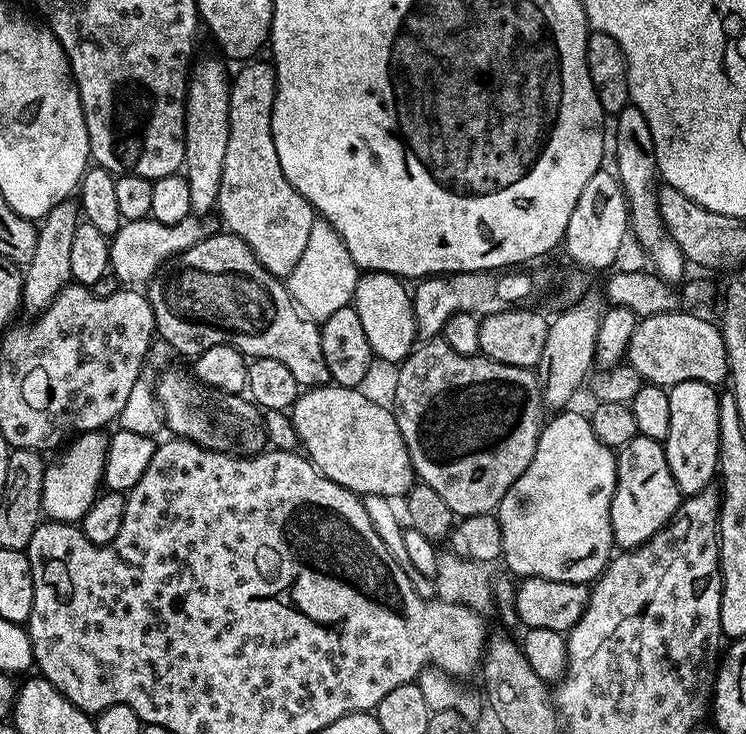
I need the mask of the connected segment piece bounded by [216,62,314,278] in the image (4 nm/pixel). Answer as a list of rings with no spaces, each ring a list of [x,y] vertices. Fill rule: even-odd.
[[[248,62],[230,84],[230,142],[226,145],[226,163],[222,166],[222,186],[218,190],[216,208],[223,227],[232,235],[242,238],[246,246],[262,262],[270,274],[286,278],[298,266],[302,250],[310,238],[310,226],[314,219],[314,209],[282,174],[282,162],[278,162],[278,150],[274,150],[272,137],[272,107],[276,97],[276,69],[271,63]]]

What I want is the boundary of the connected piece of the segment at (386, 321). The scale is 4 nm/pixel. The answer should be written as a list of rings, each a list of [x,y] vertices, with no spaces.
[[[364,272],[351,302],[351,307],[355,308],[358,319],[362,321],[362,330],[366,333],[366,342],[370,342],[373,357],[393,366],[409,356],[418,340],[412,297],[409,289],[404,289],[404,284],[401,277],[391,276],[388,272]]]

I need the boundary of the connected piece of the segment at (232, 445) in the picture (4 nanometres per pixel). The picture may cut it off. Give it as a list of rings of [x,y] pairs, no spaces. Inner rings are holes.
[[[172,371],[159,373],[156,398],[163,413],[163,423],[173,437],[189,440],[212,452],[228,452],[231,456],[254,456],[265,451],[268,435],[264,429],[264,412],[251,399],[207,388],[191,371]]]

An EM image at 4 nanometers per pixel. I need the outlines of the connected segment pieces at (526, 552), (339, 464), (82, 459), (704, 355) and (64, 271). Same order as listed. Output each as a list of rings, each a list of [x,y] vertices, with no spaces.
[[[560,410],[541,427],[530,466],[506,490],[498,509],[502,530],[502,564],[513,577],[537,576],[554,582],[591,585],[614,555],[610,502],[616,489],[617,453],[598,442],[592,421],[573,410]]]
[[[331,383],[325,384],[322,388],[301,391],[290,409],[292,425],[307,459],[311,460],[323,476],[361,498],[365,496],[404,498],[414,483],[412,459],[406,450],[406,438],[402,438],[402,430],[398,430],[395,411],[387,403],[384,404],[371,400],[360,388],[344,388],[341,384]]]
[[[103,431],[79,433],[63,449],[64,457],[54,461],[53,464],[51,461],[45,467],[42,482],[42,506],[44,507],[43,515],[49,521],[80,522],[97,500],[102,488],[104,463],[108,453],[109,437],[104,435]]]
[[[683,310],[643,317],[637,323],[633,336],[629,340],[626,360],[634,370],[638,370],[641,381],[658,384],[665,390],[673,388],[678,382],[690,382],[691,380],[720,386],[720,383],[723,380],[725,383],[730,376],[726,346],[719,327],[713,321],[711,324],[710,321],[703,320],[702,317],[695,316],[692,312],[683,312]]]
[[[65,202],[63,204],[59,204],[58,206],[54,206],[54,210],[50,210],[46,213],[44,216],[44,219],[39,221],[38,224],[38,242],[34,246],[34,258],[30,258],[30,262],[27,264],[27,266],[23,269],[24,273],[24,302],[22,305],[22,312],[23,315],[28,315],[28,318],[35,318],[40,316],[43,312],[48,309],[48,307],[54,302],[54,298],[58,298],[58,294],[60,291],[64,288],[67,288],[69,284],[73,283],[73,278],[70,270],[70,254],[73,250],[73,241],[74,241],[74,232],[75,228],[78,227],[79,224],[81,224],[82,221],[82,213],[77,207],[75,203],[72,202]]]

